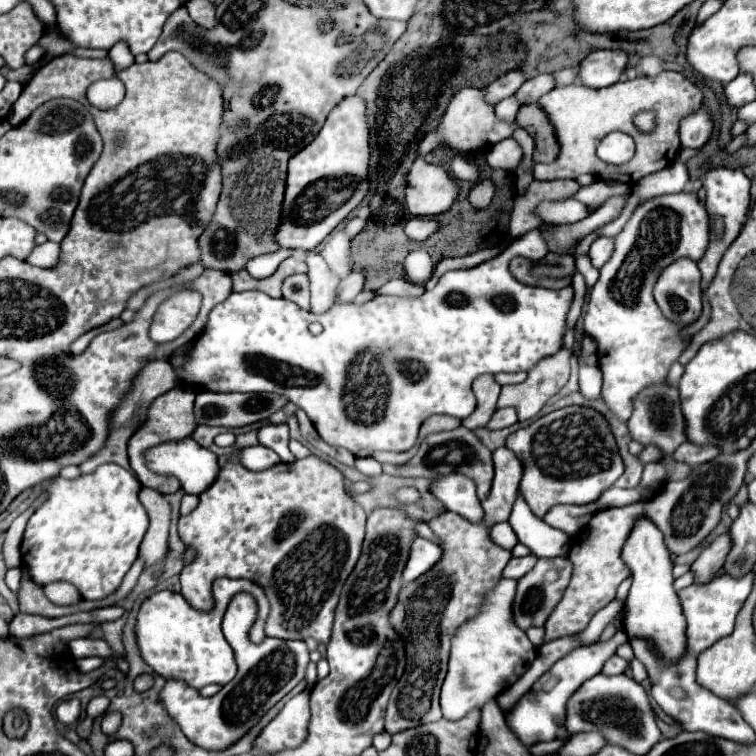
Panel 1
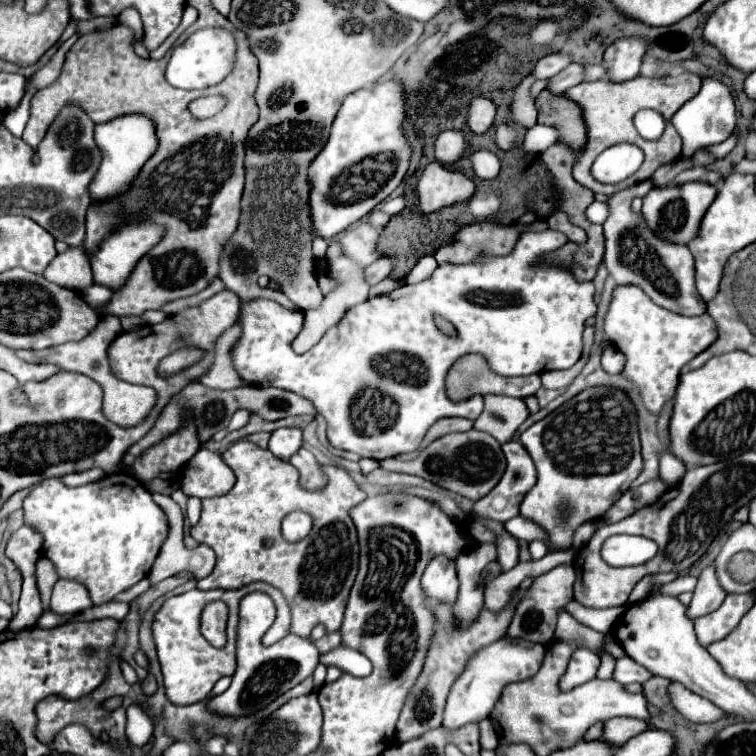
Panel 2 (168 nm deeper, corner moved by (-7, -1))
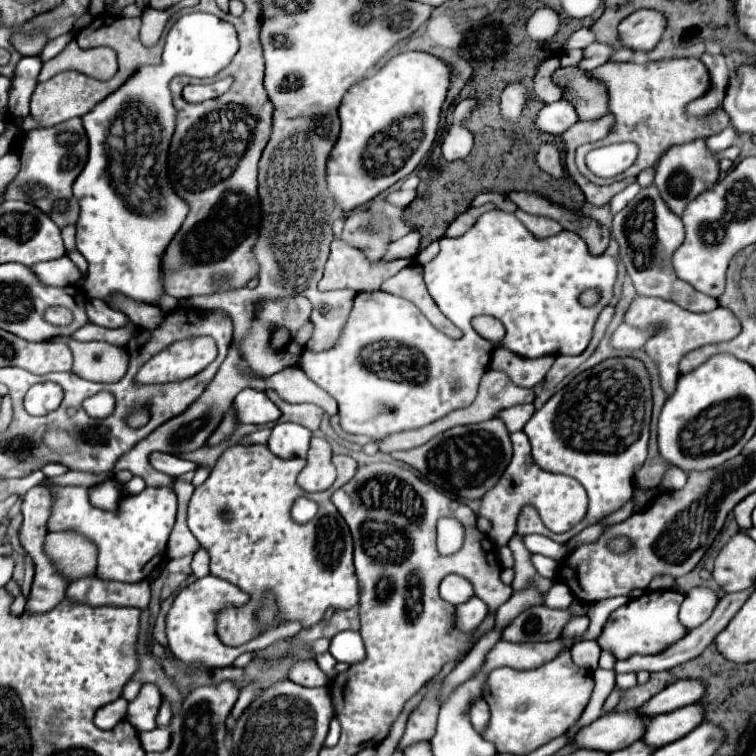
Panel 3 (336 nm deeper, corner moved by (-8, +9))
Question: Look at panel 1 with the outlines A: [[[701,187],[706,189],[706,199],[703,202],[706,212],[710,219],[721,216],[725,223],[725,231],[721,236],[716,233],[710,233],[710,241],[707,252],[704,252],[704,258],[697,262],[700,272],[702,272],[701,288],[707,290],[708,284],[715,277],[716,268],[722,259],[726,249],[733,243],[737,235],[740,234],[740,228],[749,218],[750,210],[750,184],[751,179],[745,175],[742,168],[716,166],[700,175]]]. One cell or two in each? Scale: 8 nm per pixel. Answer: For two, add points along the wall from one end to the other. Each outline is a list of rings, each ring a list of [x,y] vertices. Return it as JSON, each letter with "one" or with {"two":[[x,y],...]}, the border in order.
{"A":"one"}

